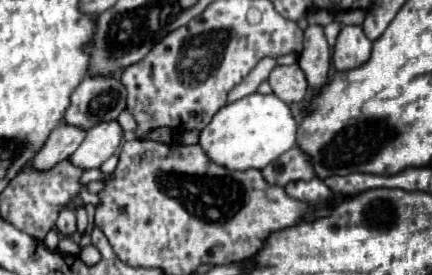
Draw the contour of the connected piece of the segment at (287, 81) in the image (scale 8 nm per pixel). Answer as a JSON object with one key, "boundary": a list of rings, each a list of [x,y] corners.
{"boundary":[[[290,64],[290,66],[276,66],[270,72],[268,78],[272,92],[286,104],[292,102],[302,102],[306,96],[306,76],[304,72],[298,68],[298,64]]]}

